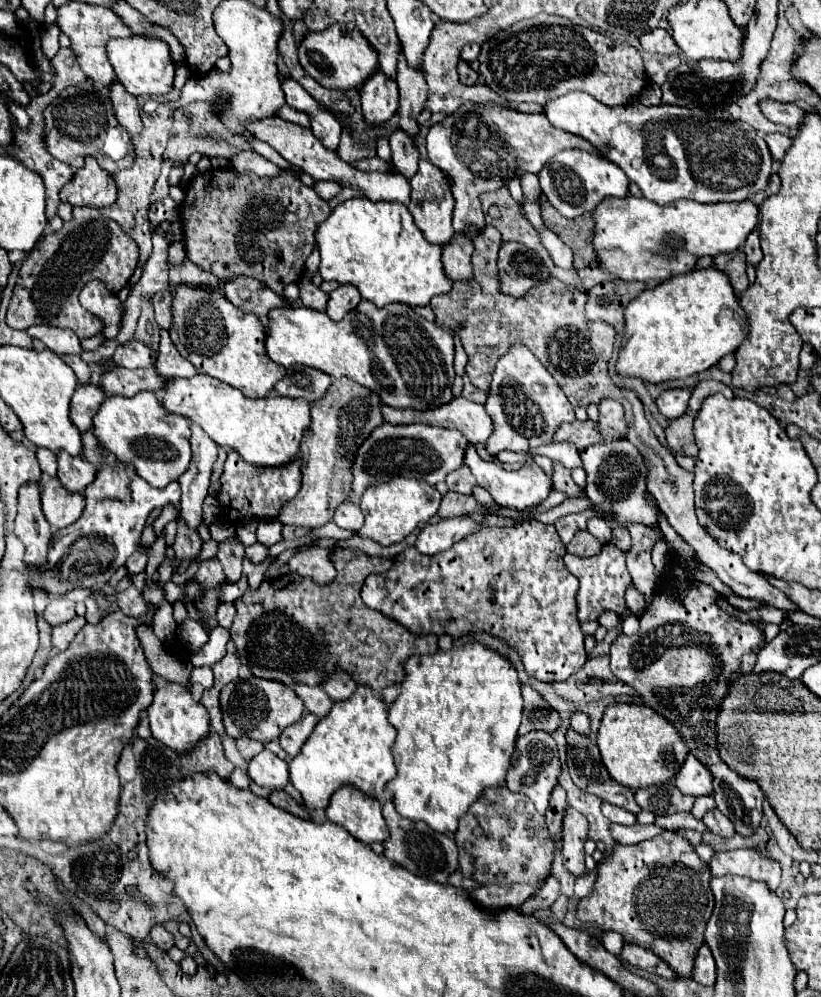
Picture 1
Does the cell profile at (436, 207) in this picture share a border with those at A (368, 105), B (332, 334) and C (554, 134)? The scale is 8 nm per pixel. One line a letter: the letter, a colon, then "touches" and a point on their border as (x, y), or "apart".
A: apart
B: apart
C: touches (453, 208)

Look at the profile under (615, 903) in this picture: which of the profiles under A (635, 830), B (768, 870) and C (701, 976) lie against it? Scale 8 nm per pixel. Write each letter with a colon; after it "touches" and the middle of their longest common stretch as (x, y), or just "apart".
A: touches (642, 840)
B: touches (709, 868)
C: touches (694, 959)

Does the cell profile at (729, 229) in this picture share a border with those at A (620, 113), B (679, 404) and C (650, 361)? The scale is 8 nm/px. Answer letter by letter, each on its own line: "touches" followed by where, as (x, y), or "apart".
A: touches (693, 200)
B: apart
C: touches (675, 275)

